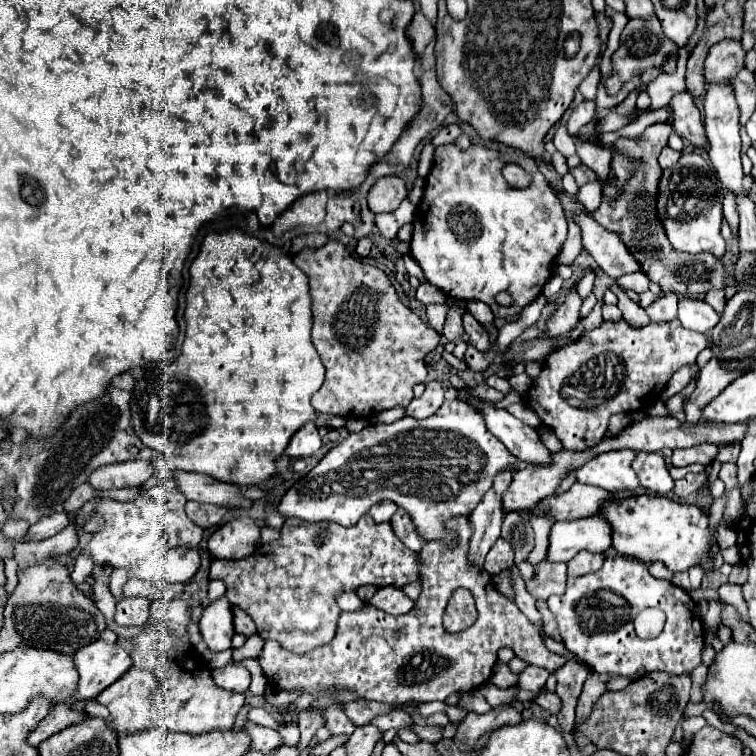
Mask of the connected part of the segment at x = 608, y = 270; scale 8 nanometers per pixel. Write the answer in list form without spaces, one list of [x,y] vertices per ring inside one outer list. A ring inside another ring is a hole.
[[[587,214],[577,216],[577,224],[581,226],[585,250],[595,258],[595,262],[601,266],[601,270],[605,274],[609,274],[611,278],[617,280],[623,274],[641,270],[641,266],[637,266],[637,260],[633,258],[633,254],[629,254],[629,248],[621,242],[619,234],[613,234],[613,232],[601,228]]]

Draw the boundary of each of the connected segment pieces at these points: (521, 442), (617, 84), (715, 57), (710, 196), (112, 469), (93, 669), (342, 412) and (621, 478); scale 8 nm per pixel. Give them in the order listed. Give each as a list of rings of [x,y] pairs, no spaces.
[[[461,388],[457,392],[465,392],[461,398],[469,406],[473,406],[485,418],[487,430],[497,436],[511,454],[515,454],[523,462],[531,464],[549,464],[549,450],[541,444],[537,430],[523,424],[519,418],[509,414],[503,408],[493,406],[489,400],[481,400],[469,392],[469,388]]]
[[[653,16],[651,20],[629,20],[621,34],[621,46],[611,56],[611,76],[605,80],[605,90],[609,96],[615,96],[621,92],[623,84],[629,82],[633,76],[641,76],[649,66],[661,66],[669,54],[677,54],[677,46],[663,34],[659,20]]]
[[[721,40],[715,44],[705,60],[705,78],[707,82],[733,80],[743,68],[745,50],[739,40]]]
[[[683,154],[679,162],[671,168],[665,168],[659,180],[659,192],[657,192],[657,214],[661,218],[661,224],[665,228],[665,234],[675,250],[683,252],[711,252],[715,256],[723,256],[725,252],[725,240],[719,232],[723,214],[721,214],[721,202],[723,202],[725,190],[711,168],[709,160],[701,154]]]
[[[129,460],[123,464],[105,464],[89,476],[89,484],[97,490],[141,488],[153,476],[153,466],[147,460]]]
[[[95,640],[73,654],[75,668],[79,672],[77,690],[63,700],[63,704],[75,704],[79,700],[95,698],[101,690],[119,680],[129,668],[129,654],[117,644]]]
[[[329,240],[319,250],[301,250],[295,254],[295,264],[309,276],[313,298],[313,344],[327,368],[323,386],[313,394],[311,404],[321,414],[333,414],[343,418],[371,418],[383,410],[395,406],[409,406],[413,400],[413,386],[427,380],[425,356],[437,348],[439,334],[429,330],[421,318],[407,308],[387,274],[381,268],[361,262],[351,256],[345,244]]]
[[[615,450],[595,456],[575,472],[577,482],[599,486],[609,492],[635,490],[639,486],[639,480],[631,468],[633,458],[633,450]]]

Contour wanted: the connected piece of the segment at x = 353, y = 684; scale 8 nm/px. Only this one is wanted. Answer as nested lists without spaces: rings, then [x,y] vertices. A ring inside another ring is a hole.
[[[457,518],[447,522],[445,526],[449,532],[457,534],[457,542],[453,548],[449,548],[443,542],[425,542],[425,546],[419,552],[419,560],[421,560],[421,584],[423,584],[423,592],[419,596],[419,600],[415,602],[415,610],[411,610],[405,616],[391,616],[385,614],[383,610],[373,608],[371,604],[361,606],[355,612],[341,612],[339,616],[339,624],[337,624],[337,634],[335,638],[305,654],[305,656],[297,656],[291,654],[287,650],[283,650],[277,642],[267,640],[261,656],[259,656],[259,664],[263,668],[263,674],[269,678],[269,684],[277,690],[299,690],[301,694],[315,694],[317,698],[311,702],[311,710],[315,710],[317,714],[321,714],[325,718],[325,728],[331,732],[331,736],[349,736],[355,730],[355,724],[347,718],[345,710],[343,710],[343,702],[335,700],[333,696],[329,696],[329,690],[347,690],[353,692],[357,698],[363,700],[381,700],[387,704],[405,704],[409,700],[417,700],[417,702],[433,702],[433,700],[445,700],[449,694],[463,694],[469,690],[479,688],[481,684],[485,684],[491,676],[491,668],[495,664],[497,658],[497,650],[499,648],[511,648],[515,655],[523,659],[527,664],[535,664],[535,666],[543,666],[549,672],[553,672],[555,668],[565,664],[565,658],[549,652],[537,632],[537,628],[527,620],[527,616],[515,606],[513,600],[505,598],[491,582],[491,574],[487,574],[483,568],[471,566],[467,562],[467,542],[471,536],[471,526],[467,518]],[[459,586],[471,590],[475,604],[477,604],[477,612],[479,618],[471,628],[465,628],[461,632],[447,632],[443,630],[441,624],[441,616],[443,610],[447,606],[447,600],[451,598],[453,590],[457,590]]]

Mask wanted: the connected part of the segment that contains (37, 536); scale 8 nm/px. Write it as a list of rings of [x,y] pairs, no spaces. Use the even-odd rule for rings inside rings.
[[[57,512],[57,514],[49,514],[47,518],[41,518],[41,522],[33,524],[25,538],[21,540],[15,540],[15,542],[39,542],[39,540],[45,540],[45,538],[51,538],[55,536],[57,532],[61,532],[67,524],[69,524],[69,516],[65,512]]]

